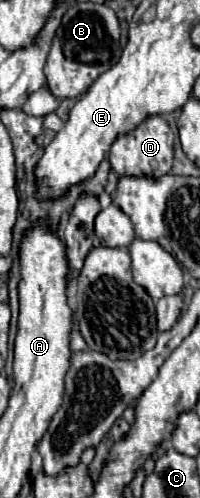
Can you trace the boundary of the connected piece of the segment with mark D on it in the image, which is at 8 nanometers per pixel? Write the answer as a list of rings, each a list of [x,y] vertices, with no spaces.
[[[161,115],[149,117],[133,133],[117,137],[117,141],[111,145],[111,151],[107,153],[107,159],[119,177],[135,175],[135,177],[159,179],[161,175],[169,173],[173,167],[173,133],[167,121]]]

